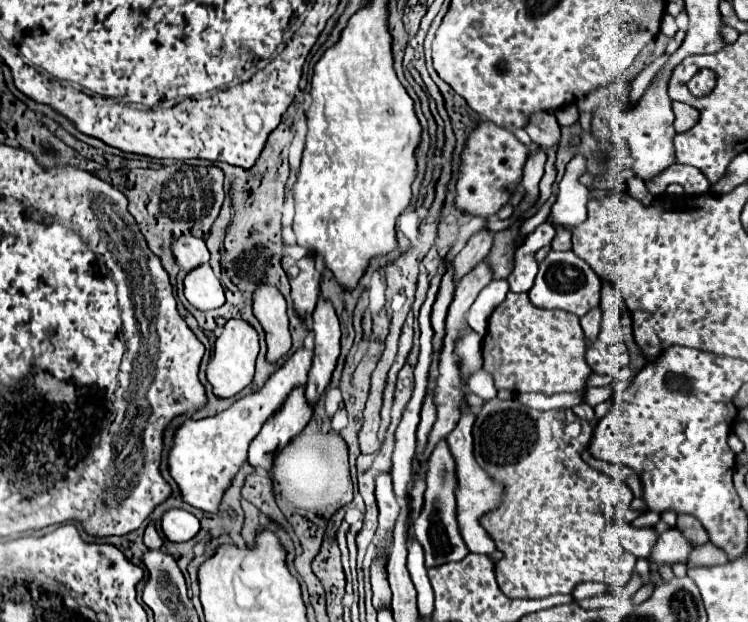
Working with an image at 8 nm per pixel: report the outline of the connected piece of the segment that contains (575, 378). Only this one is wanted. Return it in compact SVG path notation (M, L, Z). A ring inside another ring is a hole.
M510 291L488 319L488 333L484 337L484 371L492 375L496 389L508 389L512 393L576 393L586 387L588 373L592 373L586 363L588 345L584 339L586 337L576 315L560 309L538 309L530 303L528 293Z

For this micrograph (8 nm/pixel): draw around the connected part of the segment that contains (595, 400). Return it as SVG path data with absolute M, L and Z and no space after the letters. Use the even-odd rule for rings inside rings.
M610 385L608 387L588 387L584 391L584 403L596 407L600 401L606 401L610 397L610 393L612 393Z

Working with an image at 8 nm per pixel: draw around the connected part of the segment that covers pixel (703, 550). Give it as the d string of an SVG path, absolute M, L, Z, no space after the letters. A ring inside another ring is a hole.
M710 541L694 549L694 555L690 555L690 565L720 565L726 561L728 557L720 551L720 547L712 545Z

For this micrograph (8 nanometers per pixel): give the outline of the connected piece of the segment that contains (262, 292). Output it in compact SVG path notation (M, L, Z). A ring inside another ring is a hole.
M264 285L254 291L254 315L266 331L266 343L268 343L266 359L270 363L276 363L290 351L286 301L276 287Z

